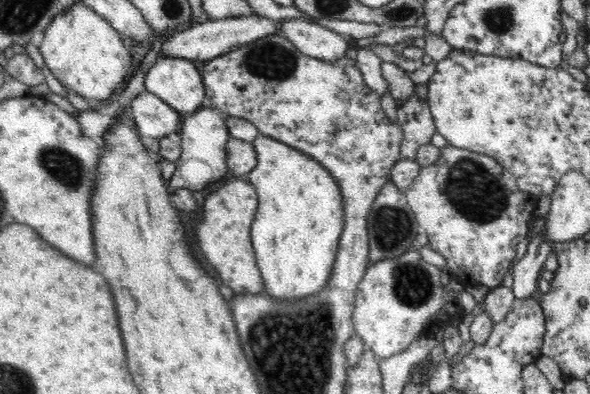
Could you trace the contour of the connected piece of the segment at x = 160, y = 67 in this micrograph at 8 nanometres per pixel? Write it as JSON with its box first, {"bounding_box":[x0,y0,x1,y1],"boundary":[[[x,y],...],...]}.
{"bounding_box":[145,57,207,116],"boundary":[[[160,57],[145,72],[145,90],[160,97],[182,116],[207,103],[199,65],[188,59]]]}

